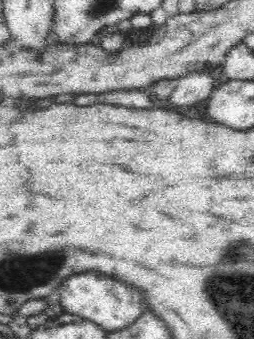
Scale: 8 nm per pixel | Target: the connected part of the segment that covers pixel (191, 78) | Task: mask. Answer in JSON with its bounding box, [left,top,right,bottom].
[168,71,215,105]

